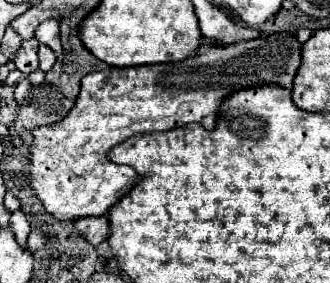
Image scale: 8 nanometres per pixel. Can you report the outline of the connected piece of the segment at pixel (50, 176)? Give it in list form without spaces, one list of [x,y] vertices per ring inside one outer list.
[[[271,34],[261,36],[243,44],[227,46],[205,46],[201,44],[197,54],[181,62],[169,64],[145,64],[145,66],[127,66],[127,68],[107,68],[101,72],[91,72],[81,80],[81,92],[75,100],[71,112],[51,124],[31,130],[33,144],[29,146],[29,164],[27,164],[27,184],[33,188],[35,196],[41,200],[43,208],[57,220],[79,220],[85,216],[105,216],[107,210],[123,198],[139,174],[121,164],[107,160],[107,152],[137,134],[165,132],[191,122],[201,124],[205,130],[215,128],[217,112],[221,100],[237,90],[251,88],[261,82],[275,82],[283,88],[293,88],[293,78],[301,64],[301,44],[293,34]]]

